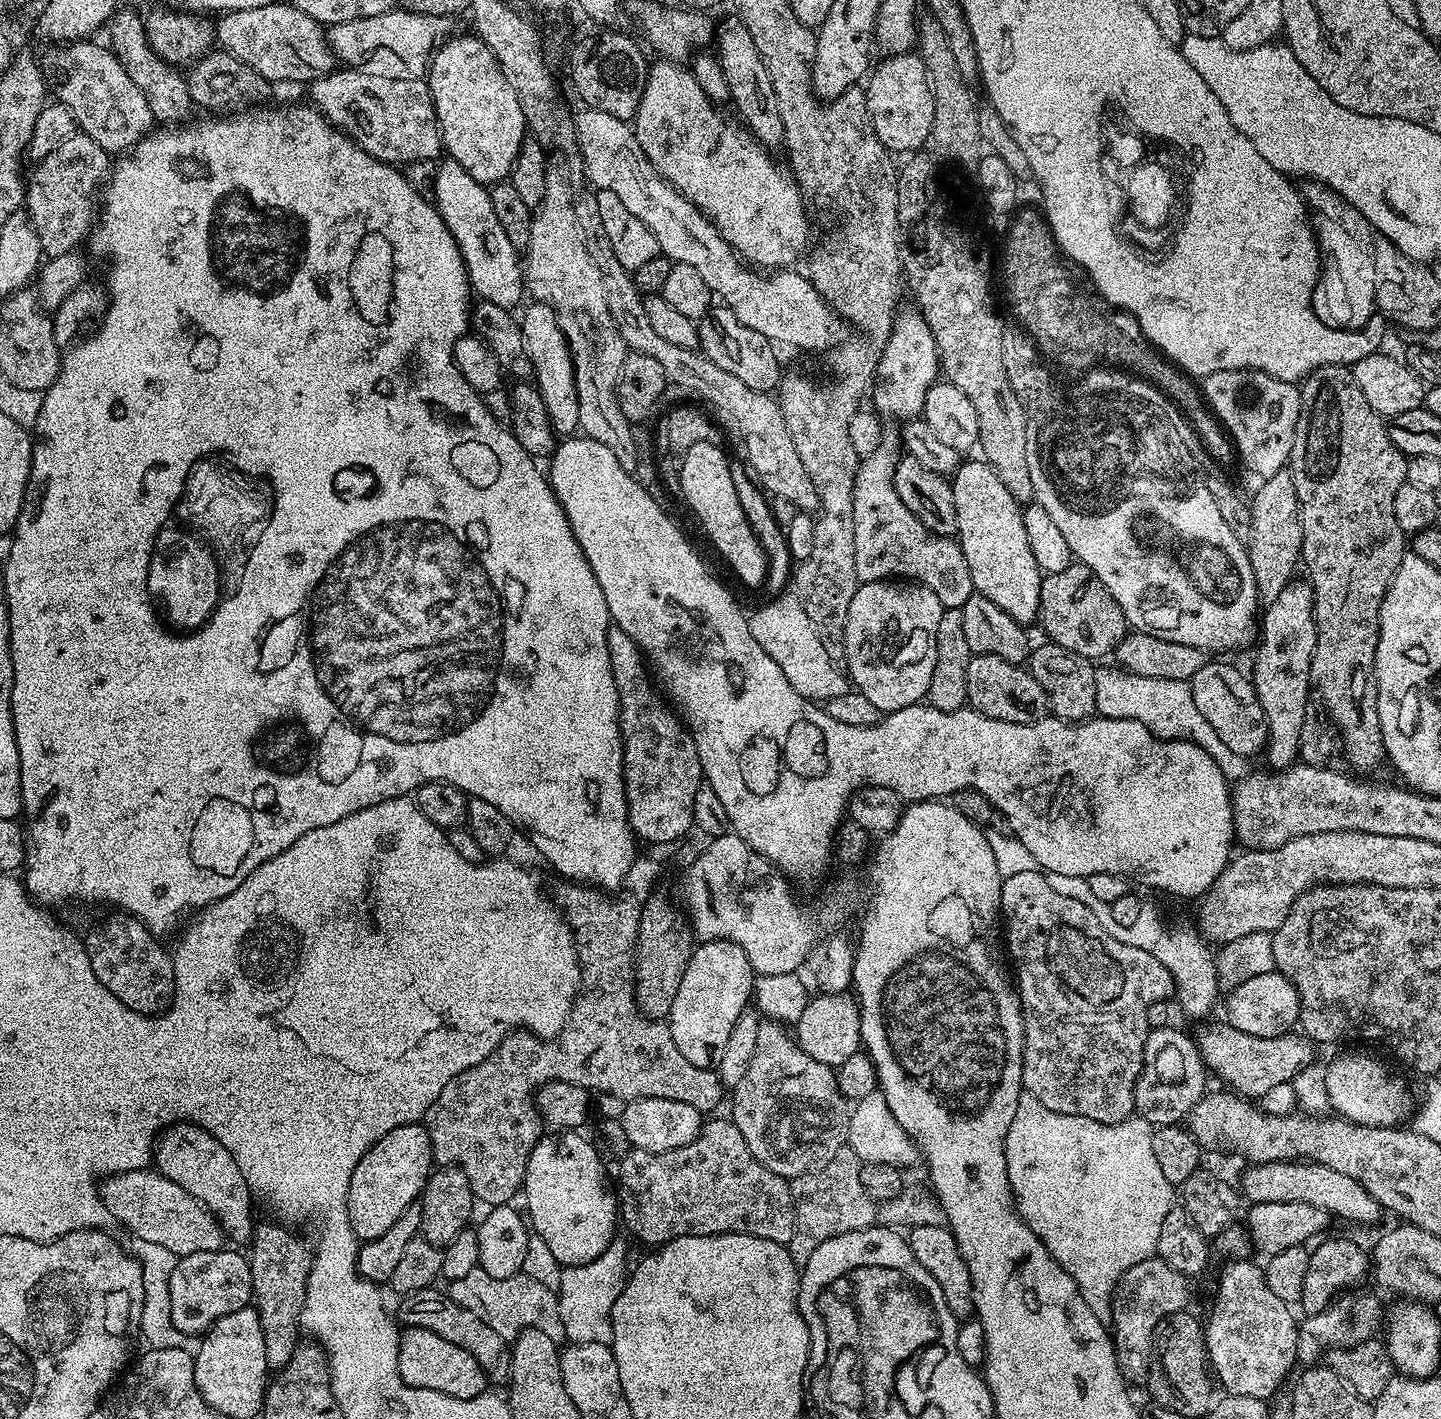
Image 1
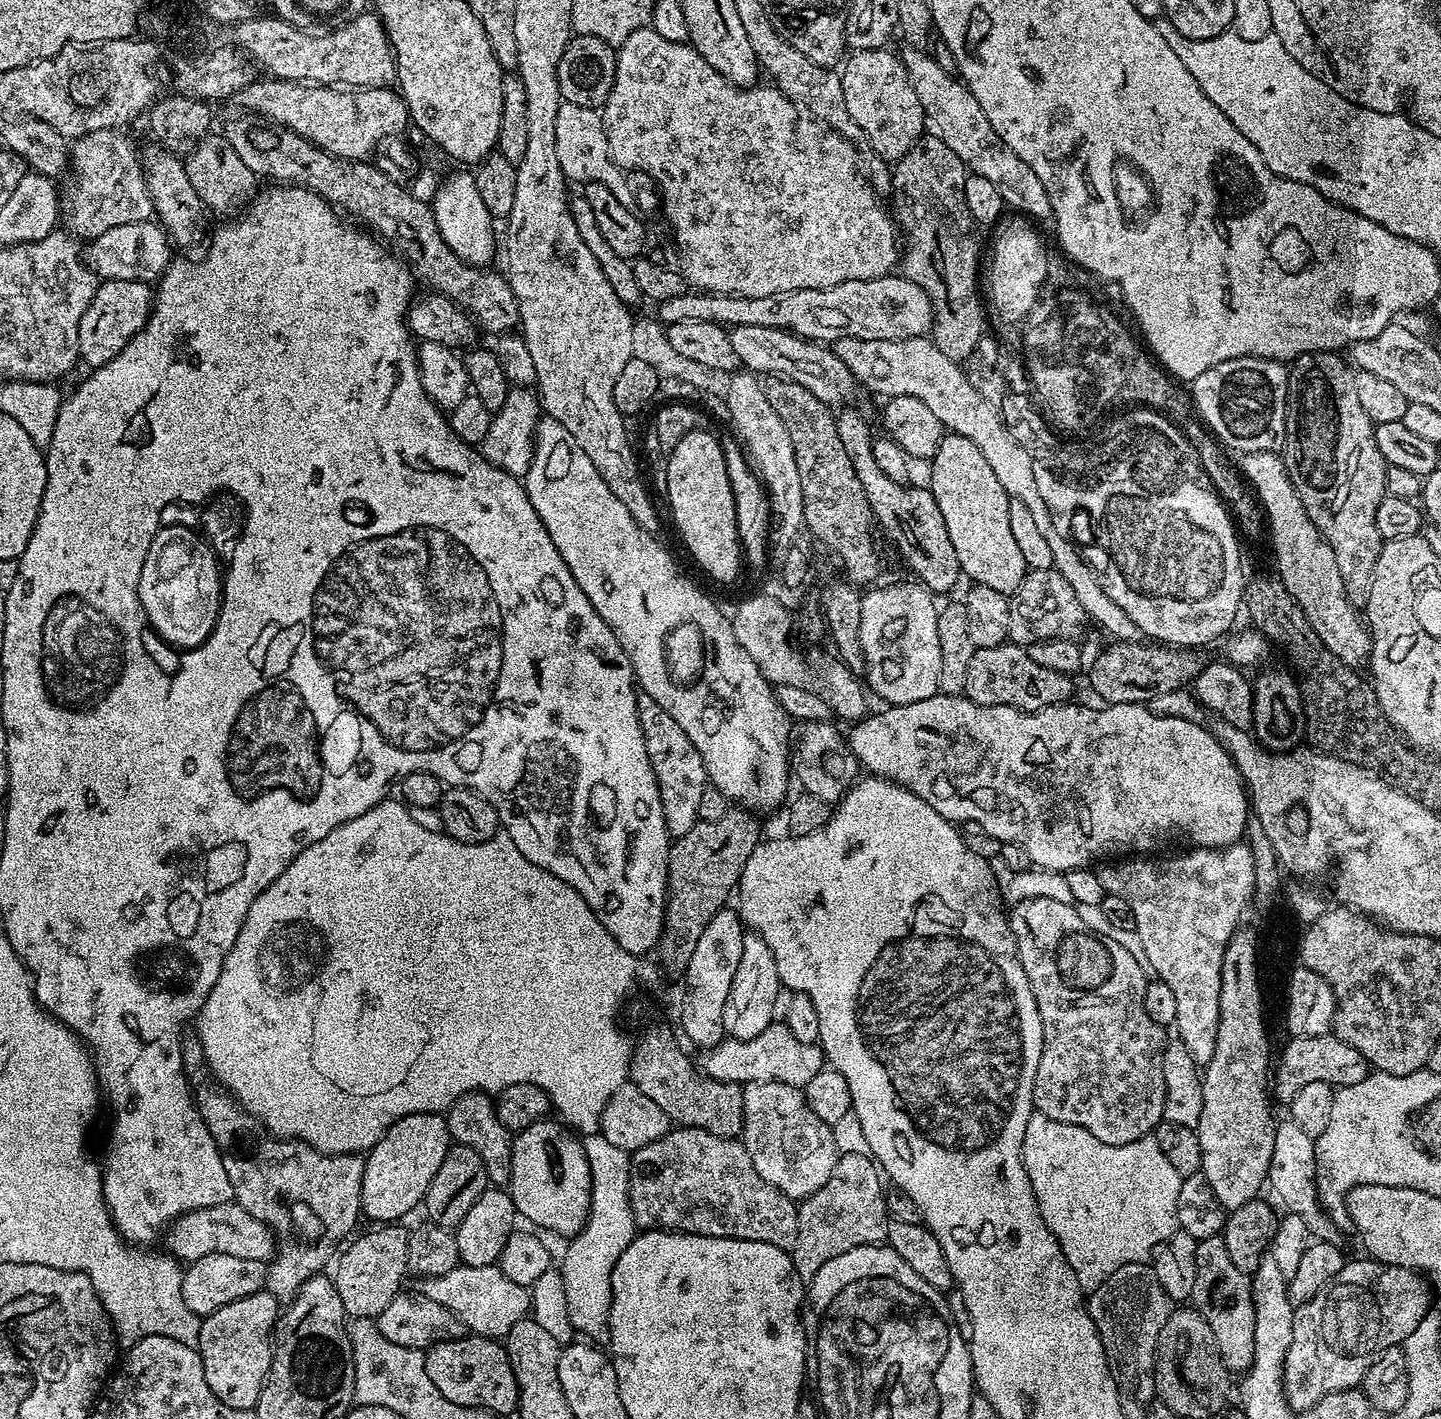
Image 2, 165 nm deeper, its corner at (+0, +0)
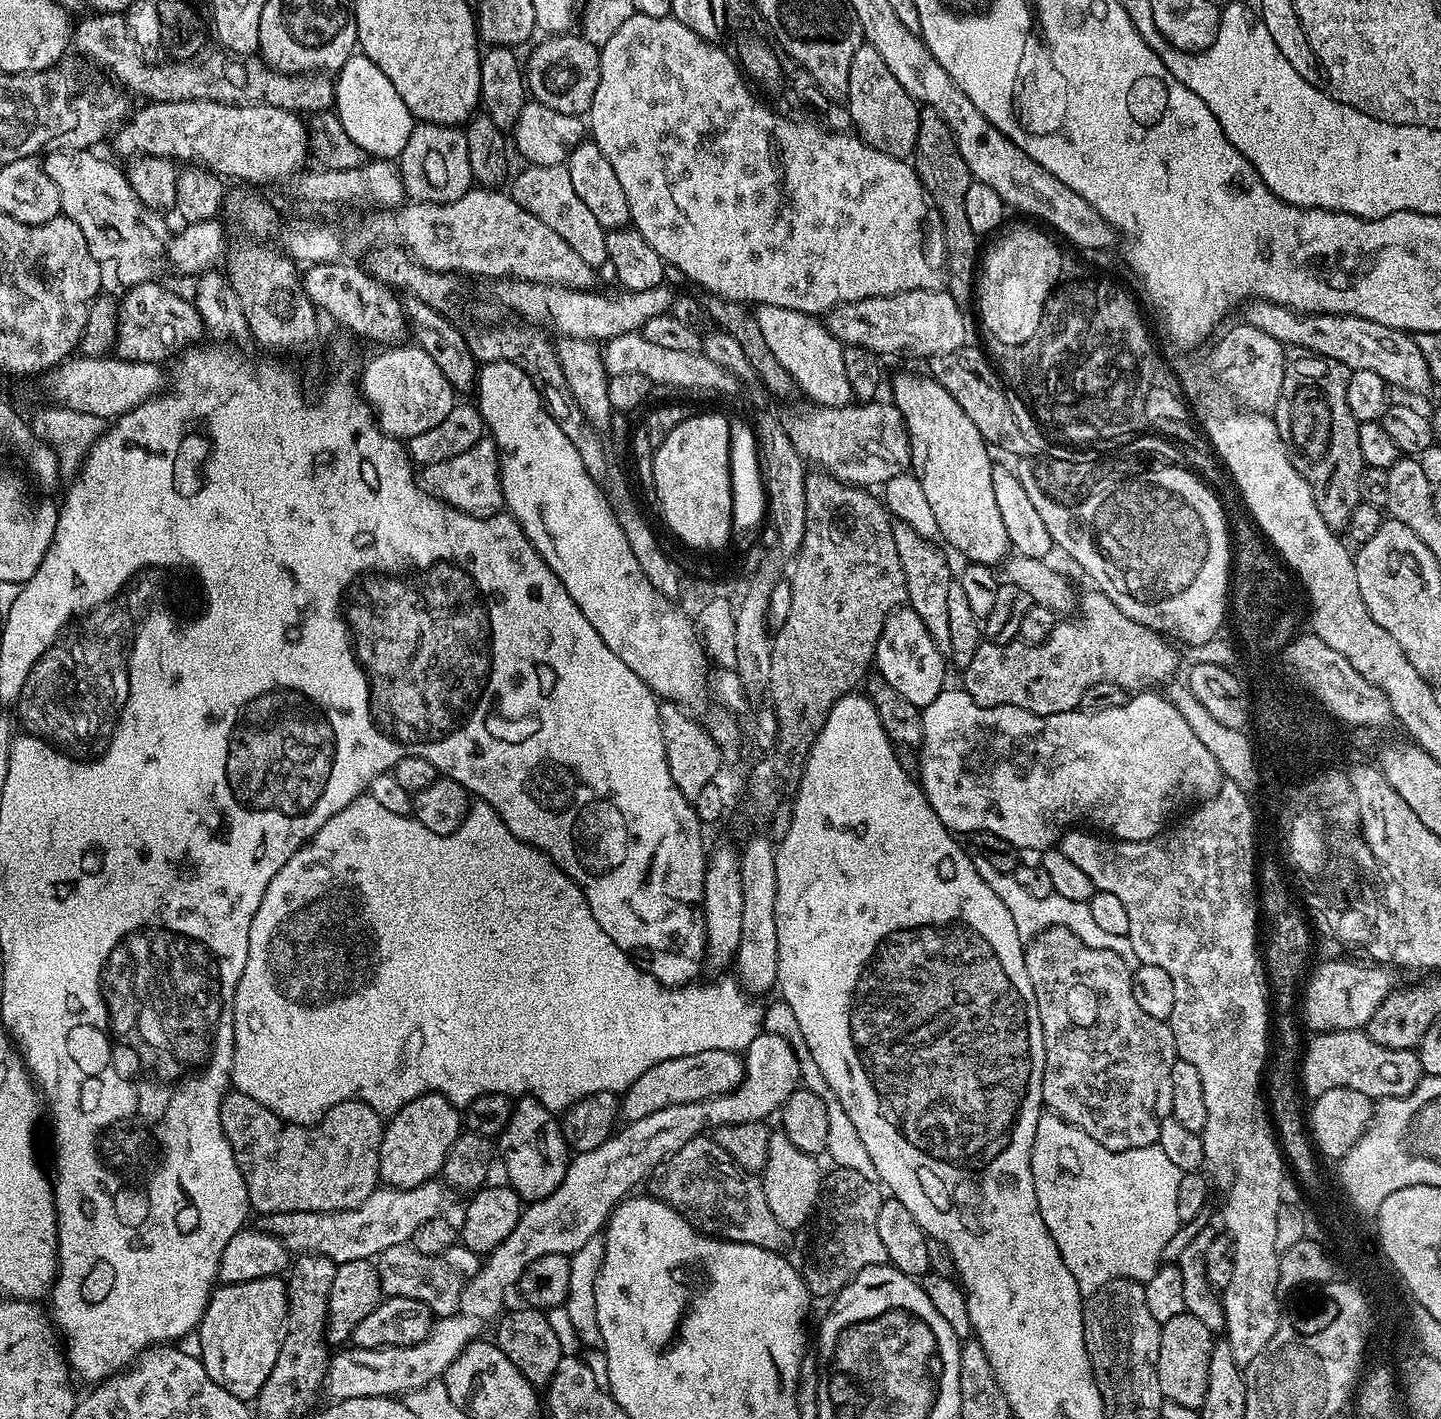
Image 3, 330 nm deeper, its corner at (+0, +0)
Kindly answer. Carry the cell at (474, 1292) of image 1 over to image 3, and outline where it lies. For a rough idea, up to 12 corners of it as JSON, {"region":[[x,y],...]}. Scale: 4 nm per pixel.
{"region":[[460,1242],[440,1254],[411,1243],[374,1263],[385,1297],[437,1317],[459,1312],[482,1260]]}

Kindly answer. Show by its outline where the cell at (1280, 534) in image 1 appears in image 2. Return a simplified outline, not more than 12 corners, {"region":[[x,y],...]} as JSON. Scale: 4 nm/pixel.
{"region":[[1115,641],[1088,674],[1108,706],[1193,683],[1193,649]]}

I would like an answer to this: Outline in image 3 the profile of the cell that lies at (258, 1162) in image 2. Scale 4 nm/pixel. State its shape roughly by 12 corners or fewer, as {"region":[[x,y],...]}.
{"region":[[232,1090],[220,1121],[248,1202],[357,1208],[385,1121],[361,1100],[291,1124]]}

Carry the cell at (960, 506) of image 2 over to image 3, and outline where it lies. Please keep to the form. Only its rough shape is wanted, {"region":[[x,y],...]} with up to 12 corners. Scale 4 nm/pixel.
{"region":[[931,375],[890,400],[939,539],[965,561],[1009,555],[993,453]]}

